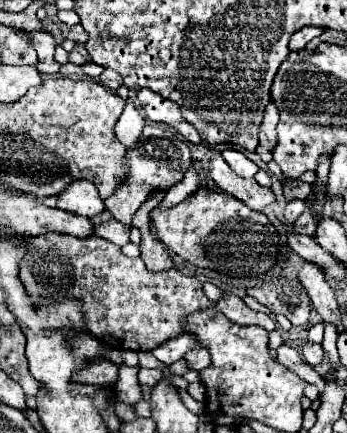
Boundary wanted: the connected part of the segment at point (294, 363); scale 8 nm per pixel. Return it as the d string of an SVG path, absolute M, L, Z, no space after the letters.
M284 343L284 345L280 345L280 347L276 349L276 355L278 355L278 361L280 361L284 367L288 367L288 369L294 371L296 375L300 375L304 381L316 385L316 387L322 391L322 377L300 359L300 355L298 355L298 351L296 351L294 347L290 347L290 345Z

